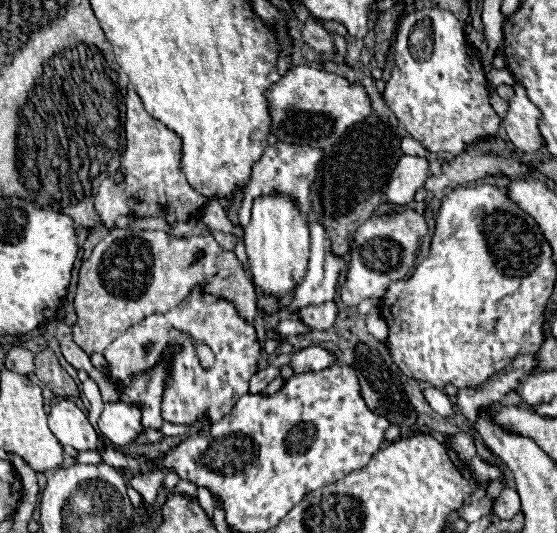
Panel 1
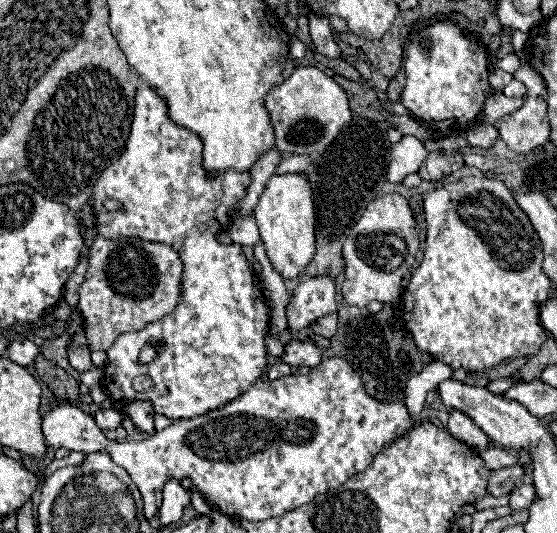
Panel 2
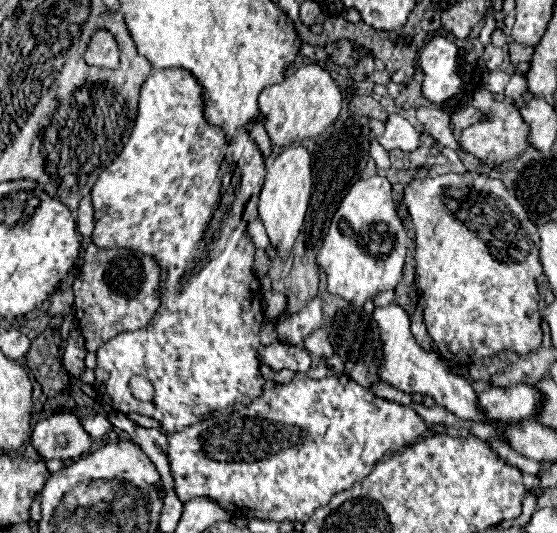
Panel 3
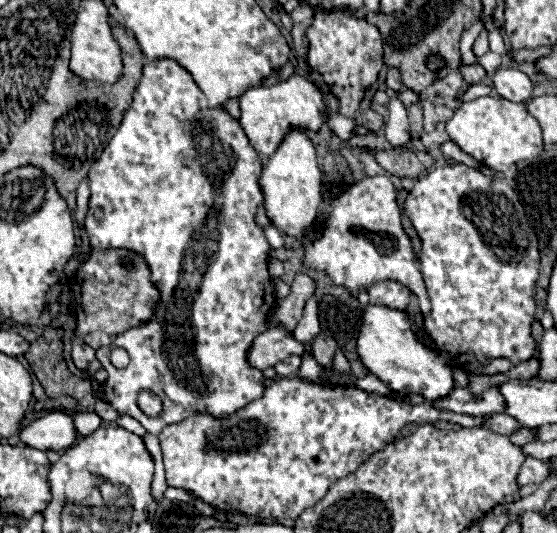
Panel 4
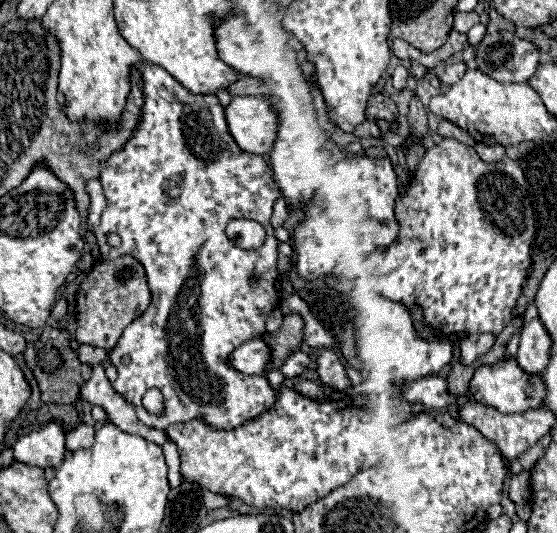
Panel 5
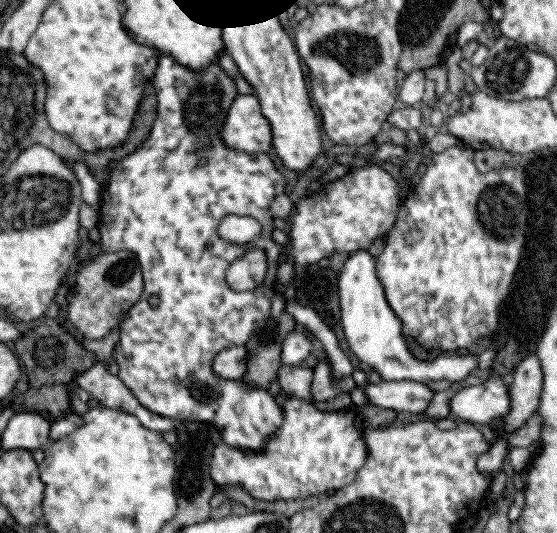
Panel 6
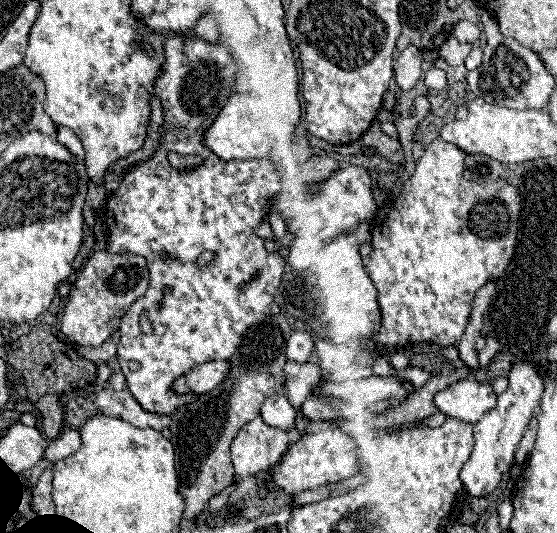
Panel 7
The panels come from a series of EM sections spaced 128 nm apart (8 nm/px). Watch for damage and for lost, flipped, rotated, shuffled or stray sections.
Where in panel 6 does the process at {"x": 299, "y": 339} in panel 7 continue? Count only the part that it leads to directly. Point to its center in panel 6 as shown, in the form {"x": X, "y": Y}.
{"x": 296, "y": 347}

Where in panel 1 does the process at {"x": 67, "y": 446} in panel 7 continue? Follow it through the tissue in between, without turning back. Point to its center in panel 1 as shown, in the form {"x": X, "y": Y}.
{"x": 120, "y": 422}

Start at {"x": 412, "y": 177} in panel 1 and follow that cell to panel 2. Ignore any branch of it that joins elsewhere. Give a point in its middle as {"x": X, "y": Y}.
{"x": 407, "y": 157}

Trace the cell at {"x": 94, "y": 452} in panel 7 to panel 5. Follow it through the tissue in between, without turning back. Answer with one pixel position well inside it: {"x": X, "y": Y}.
{"x": 124, "y": 471}

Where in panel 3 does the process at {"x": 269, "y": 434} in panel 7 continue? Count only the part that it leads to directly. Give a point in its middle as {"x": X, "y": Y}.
{"x": 180, "y": 189}

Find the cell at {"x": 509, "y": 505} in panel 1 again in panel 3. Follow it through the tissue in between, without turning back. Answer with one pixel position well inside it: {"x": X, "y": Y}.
{"x": 547, "y": 523}

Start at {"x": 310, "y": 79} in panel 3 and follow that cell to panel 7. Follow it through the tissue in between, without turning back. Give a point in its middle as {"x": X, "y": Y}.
{"x": 238, "y": 134}

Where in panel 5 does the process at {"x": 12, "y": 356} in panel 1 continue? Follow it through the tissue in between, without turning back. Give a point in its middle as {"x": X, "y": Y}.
{"x": 13, "y": 343}

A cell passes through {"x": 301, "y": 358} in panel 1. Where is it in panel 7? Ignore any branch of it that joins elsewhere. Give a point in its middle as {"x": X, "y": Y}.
{"x": 206, "y": 376}

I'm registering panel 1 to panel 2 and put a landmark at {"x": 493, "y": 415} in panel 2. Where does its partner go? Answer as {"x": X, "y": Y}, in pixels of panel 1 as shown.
{"x": 487, "y": 425}

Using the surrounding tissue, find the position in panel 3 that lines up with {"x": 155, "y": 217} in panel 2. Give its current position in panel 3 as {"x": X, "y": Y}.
{"x": 162, "y": 220}

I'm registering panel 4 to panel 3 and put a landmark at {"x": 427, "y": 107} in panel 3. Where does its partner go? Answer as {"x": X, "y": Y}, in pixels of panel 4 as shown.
{"x": 428, "y": 111}

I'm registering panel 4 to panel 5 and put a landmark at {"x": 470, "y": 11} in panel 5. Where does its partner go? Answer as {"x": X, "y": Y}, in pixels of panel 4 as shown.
{"x": 478, "y": 38}

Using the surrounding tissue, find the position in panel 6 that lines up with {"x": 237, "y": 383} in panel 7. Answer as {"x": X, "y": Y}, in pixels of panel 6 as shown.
{"x": 237, "y": 376}

